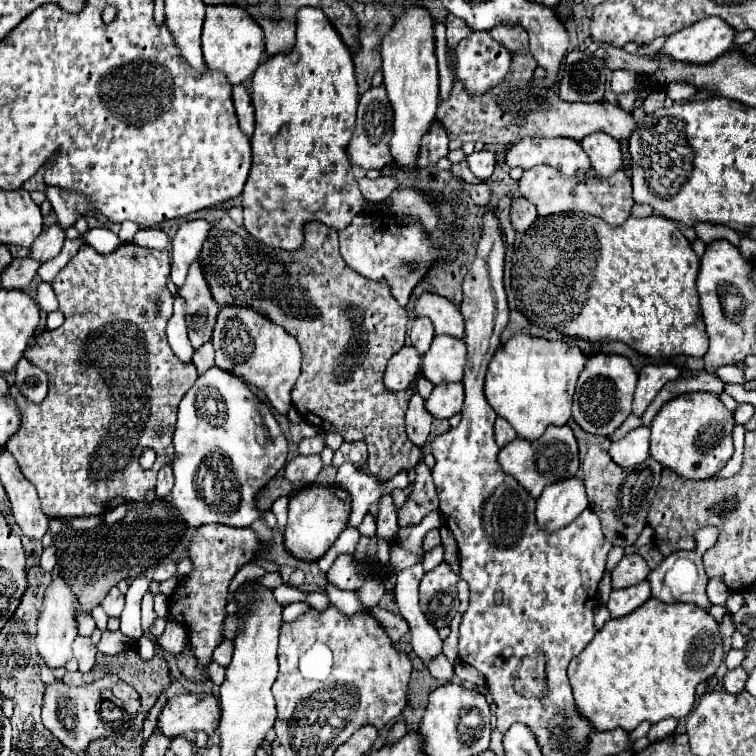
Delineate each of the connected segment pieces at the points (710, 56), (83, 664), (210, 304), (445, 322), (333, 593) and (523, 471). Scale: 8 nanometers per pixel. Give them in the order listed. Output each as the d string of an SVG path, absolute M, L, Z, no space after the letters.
M705 17L693 27L673 33L661 47L669 57L685 63L709 63L735 47L737 31L717 17Z
M77 637L73 643L73 655L79 663L79 671L87 673L93 669L95 665L95 655L97 655L97 647L89 637Z
M195 259L189 267L187 281L179 289L179 295L187 301L189 305L189 317L187 327L189 327L189 341L193 349L201 347L211 339L213 327L215 327L215 317L219 311L219 305L215 303L209 283L205 279L205 269L199 259Z
M425 291L417 303L415 303L415 315L417 317L429 317L435 335L451 335L451 337L463 337L463 319L459 309L445 297Z
M327 585L327 597L329 597L329 603L337 607L339 613L343 611L345 615L355 615L355 611L369 611L369 607L361 603L357 591L339 591L337 587Z
M569 425L549 427L535 443L521 439L521 437L507 443L499 451L497 461L507 475L511 475L515 481L519 481L527 489L527 493L533 499L537 499L547 485L553 485L557 481L571 479L577 475L577 471L579 471L579 449L577 449L577 441L575 441Z

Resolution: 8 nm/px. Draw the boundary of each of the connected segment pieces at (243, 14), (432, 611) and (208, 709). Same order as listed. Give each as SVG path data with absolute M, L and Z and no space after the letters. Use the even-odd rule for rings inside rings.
M207 7L203 23L203 57L209 69L225 75L231 85L241 85L265 59L263 31L253 23L251 15L239 7Z
M443 561L433 571L427 571L419 585L419 603L425 619L441 629L447 627L457 609L459 609L459 597L457 597L457 583L459 577L453 573L451 565Z
M181 693L167 699L159 713L157 725L167 737L177 737L187 731L205 731L209 737L219 729L221 705L209 693Z

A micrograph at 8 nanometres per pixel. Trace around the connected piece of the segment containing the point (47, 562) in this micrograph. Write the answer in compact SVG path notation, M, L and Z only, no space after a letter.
M51 545L51 547L47 547L47 549L43 551L43 555L41 555L41 569L43 569L45 573L51 573L53 567L55 567L55 551L53 551L53 545Z

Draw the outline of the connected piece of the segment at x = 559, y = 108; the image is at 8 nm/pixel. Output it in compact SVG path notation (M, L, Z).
M499 25L493 27L491 35L497 39L503 47L509 47L513 51L513 75L497 91L489 91L489 95L481 95L477 99L475 95L469 95L461 83L453 83L453 91L447 101L439 101L437 119L443 123L447 135L451 141L485 141L487 145L509 145L513 141L519 141L521 137L571 137L571 139L583 139L591 133L603 131L611 135L613 139L629 141L633 131L637 129L637 121L631 113L623 111L617 105L611 105L607 101L601 103L565 103L559 99L557 91L549 91L543 87L529 87L529 81L533 79L533 71L537 67L535 59L529 55L527 45L527 31L523 35L515 35L517 29L523 27L509 27Z

